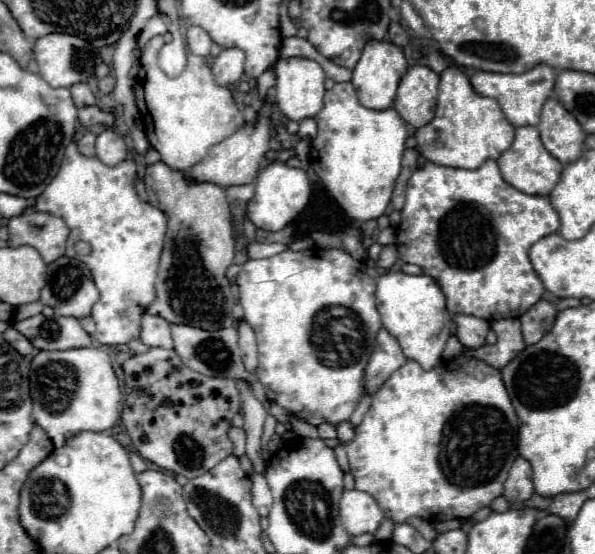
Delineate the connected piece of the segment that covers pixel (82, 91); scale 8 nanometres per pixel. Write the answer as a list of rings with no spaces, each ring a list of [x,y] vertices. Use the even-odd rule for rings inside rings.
[[[74,84],[74,88],[70,88],[70,94],[72,94],[72,100],[74,100],[74,104],[78,108],[96,104],[96,98],[94,98],[94,94],[92,94],[88,84]]]

